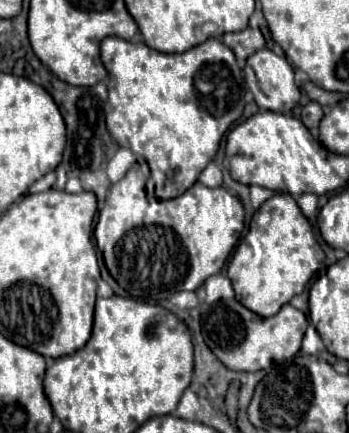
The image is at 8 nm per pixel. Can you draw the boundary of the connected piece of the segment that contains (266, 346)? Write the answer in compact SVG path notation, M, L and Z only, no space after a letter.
M221 299L209 305L203 313L203 337L215 357L233 371L259 371L273 363L291 359L301 349L301 339L307 329L307 317L293 305L283 305L273 317L259 317L243 307L237 299Z

